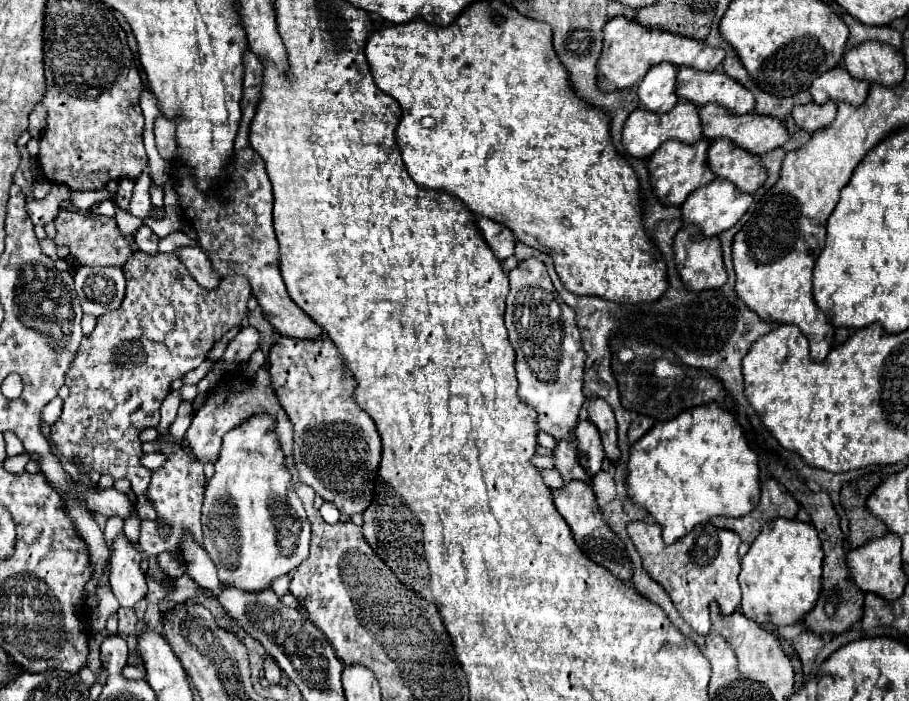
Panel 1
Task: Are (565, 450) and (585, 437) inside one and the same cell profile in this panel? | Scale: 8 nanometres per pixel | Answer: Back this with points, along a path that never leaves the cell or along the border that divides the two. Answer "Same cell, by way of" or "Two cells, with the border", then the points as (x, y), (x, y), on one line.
Two cells, with the border (572, 438), (575, 439), (579, 465), (588, 473), (588, 476), (591, 477)

